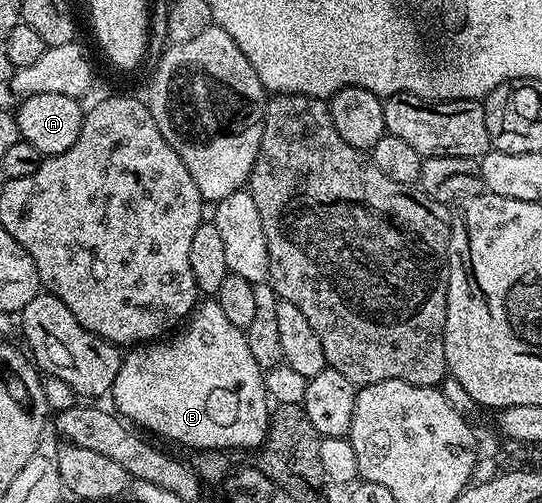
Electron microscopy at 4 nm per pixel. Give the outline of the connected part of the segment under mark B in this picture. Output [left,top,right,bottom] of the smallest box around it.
[109,299,271,451]

